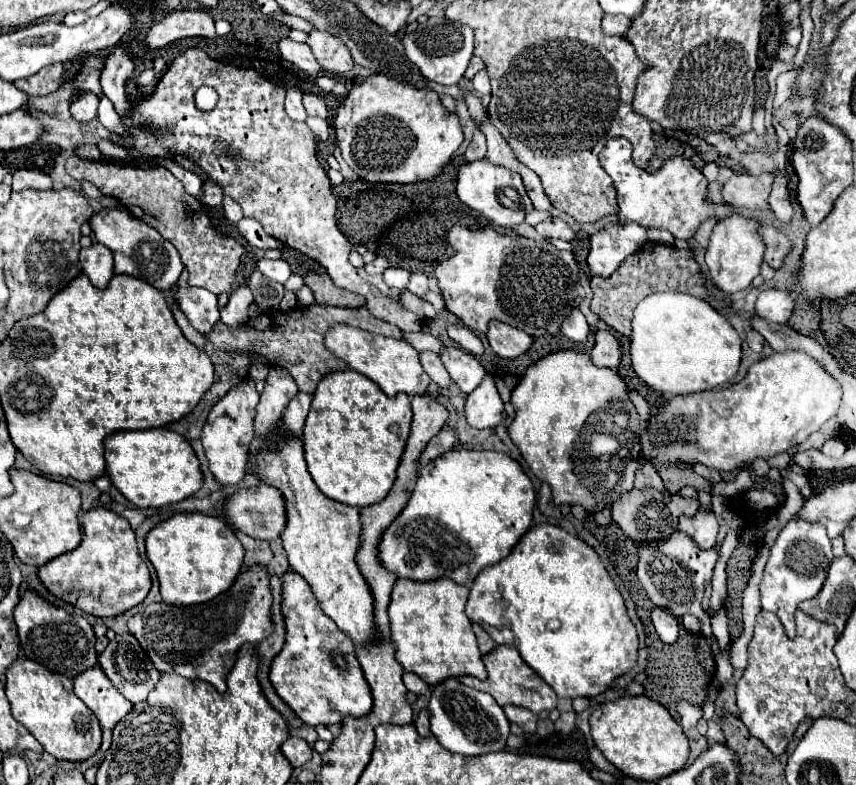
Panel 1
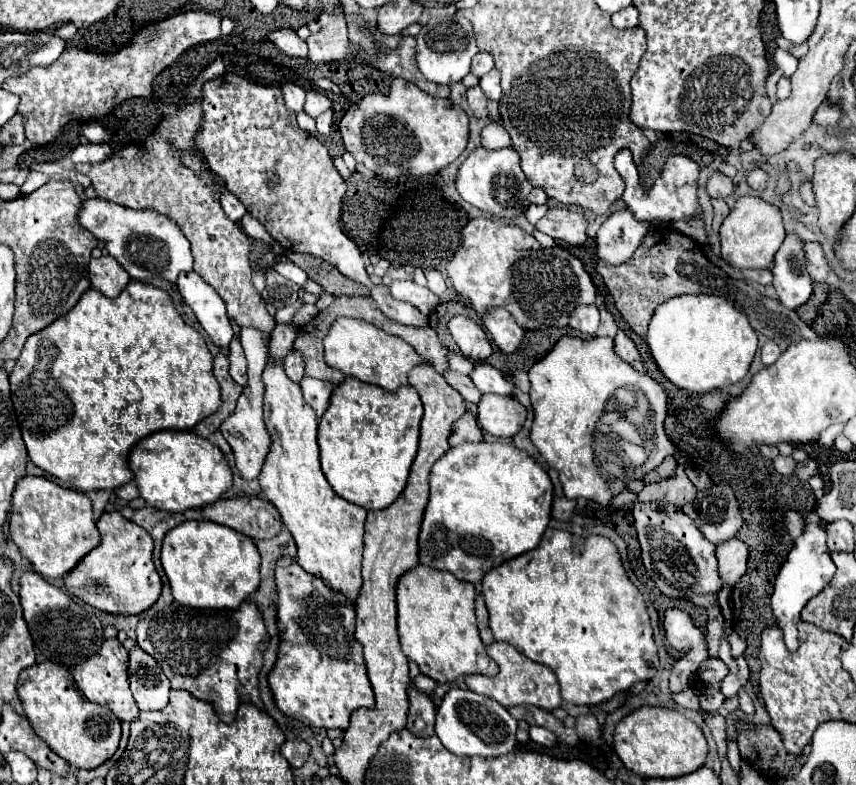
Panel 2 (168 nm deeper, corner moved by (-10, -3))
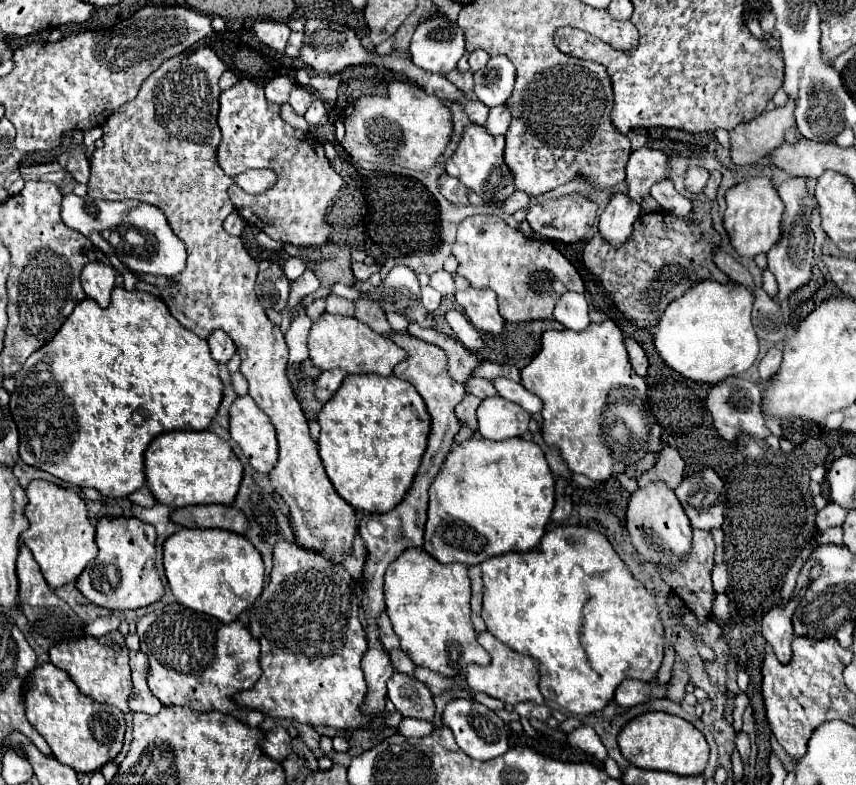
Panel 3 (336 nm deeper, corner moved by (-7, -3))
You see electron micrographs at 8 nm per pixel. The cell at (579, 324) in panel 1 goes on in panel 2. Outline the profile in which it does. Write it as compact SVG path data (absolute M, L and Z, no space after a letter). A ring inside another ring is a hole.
M578 306L572 312L570 326L586 336L596 336L598 330L598 308L596 306Z

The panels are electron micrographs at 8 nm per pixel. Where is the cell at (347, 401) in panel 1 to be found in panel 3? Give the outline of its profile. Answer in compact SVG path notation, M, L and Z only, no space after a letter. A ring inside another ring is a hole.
M351 374L319 412L319 426L319 456L337 494L355 510L381 514L393 510L411 488L427 450L431 416L421 394L417 394L415 386L407 384L405 380L397 376L383 378L379 374Z

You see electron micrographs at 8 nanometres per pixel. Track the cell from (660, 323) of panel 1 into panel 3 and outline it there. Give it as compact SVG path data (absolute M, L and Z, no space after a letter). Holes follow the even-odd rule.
M715 280L697 282L691 290L687 290L687 294L673 300L669 304L669 308L665 310L665 314L659 322L659 330L653 336L655 348L659 350L665 364L671 366L675 372L679 372L685 378L713 384L713 382L719 382L727 376L739 376L749 366L753 366L753 362L759 354L759 342L755 336L755 328L751 324L753 302L755 302L753 290L749 290L747 286L737 284L733 280L729 280L725 284L715 282Z

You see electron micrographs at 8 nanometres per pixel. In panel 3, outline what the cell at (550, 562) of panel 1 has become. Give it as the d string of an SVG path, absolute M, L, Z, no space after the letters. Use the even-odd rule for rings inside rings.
M559 526L555 530L545 532L545 538L529 552L511 552L511 554L499 554L495 558L487 558L487 562L481 564L483 568L483 586L485 586L485 594L483 594L483 620L487 624L487 630L501 640L503 644L507 644L511 650L521 652L521 654L529 654L533 658L539 660L539 690L543 694L543 698L547 702L557 702L559 706L575 712L575 714L591 714L597 710L603 710L615 694L615 688L627 680L627 678L637 678L643 682L651 682L657 678L657 672L661 668L663 662L663 622L659 618L659 608L655 604L653 594L639 582L633 578L631 570L627 568L627 564L619 558L619 554L613 550L613 546L609 544L609 540L595 530L589 528L577 528L577 526Z

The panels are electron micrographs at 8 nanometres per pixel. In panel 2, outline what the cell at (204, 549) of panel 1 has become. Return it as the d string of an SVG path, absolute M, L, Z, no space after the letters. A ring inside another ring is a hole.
M188 520L172 528L164 536L160 560L172 596L190 608L238 608L260 584L260 554L252 538L210 520Z

